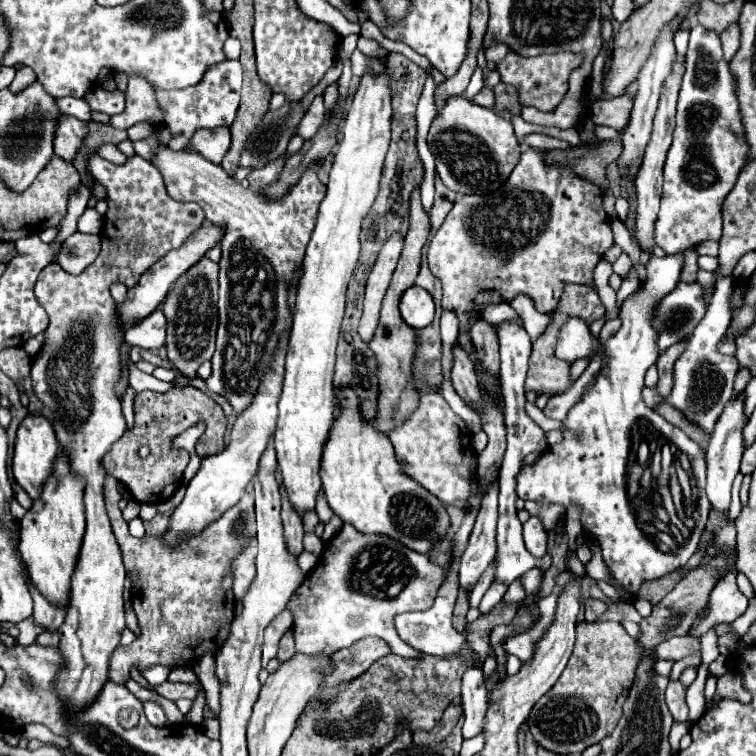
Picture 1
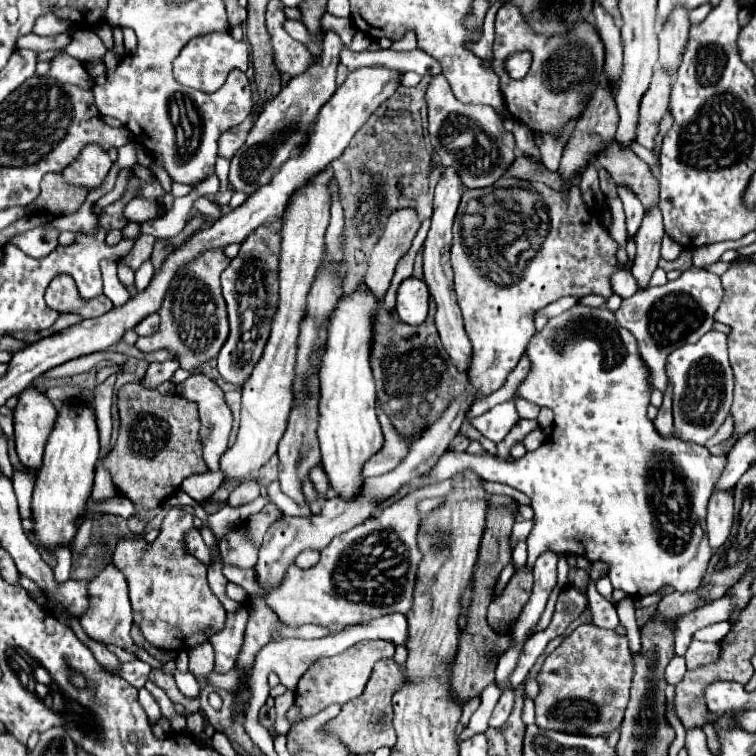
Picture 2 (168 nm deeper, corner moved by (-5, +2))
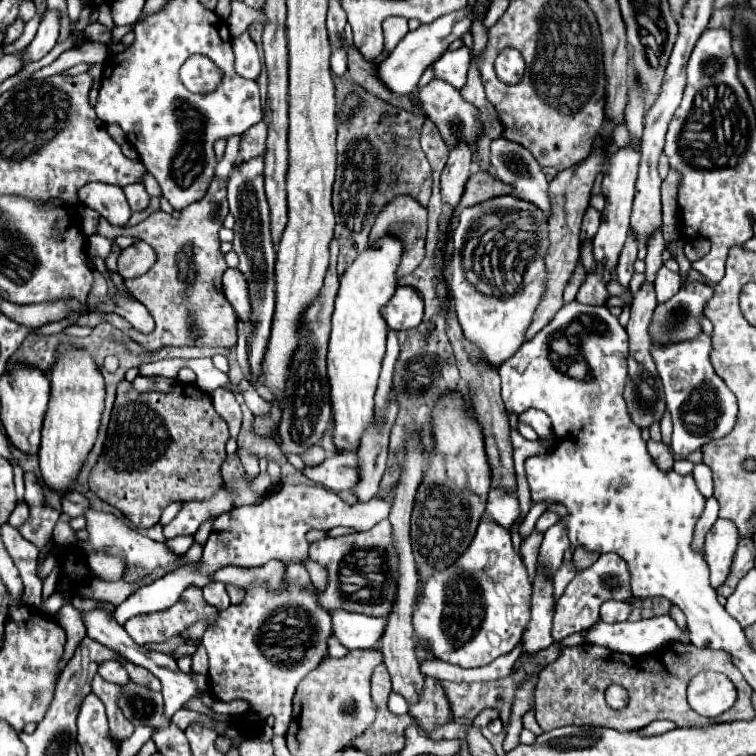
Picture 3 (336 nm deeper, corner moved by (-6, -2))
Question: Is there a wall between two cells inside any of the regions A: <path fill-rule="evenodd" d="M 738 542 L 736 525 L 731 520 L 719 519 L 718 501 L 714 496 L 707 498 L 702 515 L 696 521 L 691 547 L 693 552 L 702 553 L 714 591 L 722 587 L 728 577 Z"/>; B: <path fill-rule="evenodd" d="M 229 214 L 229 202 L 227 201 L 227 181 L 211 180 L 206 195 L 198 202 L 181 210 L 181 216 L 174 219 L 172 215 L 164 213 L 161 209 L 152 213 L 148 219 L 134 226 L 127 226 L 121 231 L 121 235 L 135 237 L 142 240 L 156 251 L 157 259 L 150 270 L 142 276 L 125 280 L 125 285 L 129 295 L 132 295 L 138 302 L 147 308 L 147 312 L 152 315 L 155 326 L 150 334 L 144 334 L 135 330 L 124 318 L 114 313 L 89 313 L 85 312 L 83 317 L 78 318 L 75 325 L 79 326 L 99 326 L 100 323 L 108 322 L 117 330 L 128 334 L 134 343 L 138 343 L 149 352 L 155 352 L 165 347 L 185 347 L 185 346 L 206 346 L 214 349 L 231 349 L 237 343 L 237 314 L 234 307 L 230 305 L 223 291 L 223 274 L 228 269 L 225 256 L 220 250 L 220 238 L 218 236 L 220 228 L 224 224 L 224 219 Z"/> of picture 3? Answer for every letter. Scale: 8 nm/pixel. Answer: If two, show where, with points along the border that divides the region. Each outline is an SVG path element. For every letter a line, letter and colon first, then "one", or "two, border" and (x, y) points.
A: two, border (718, 519), (711, 525), (705, 535), (702, 552)
B: one

